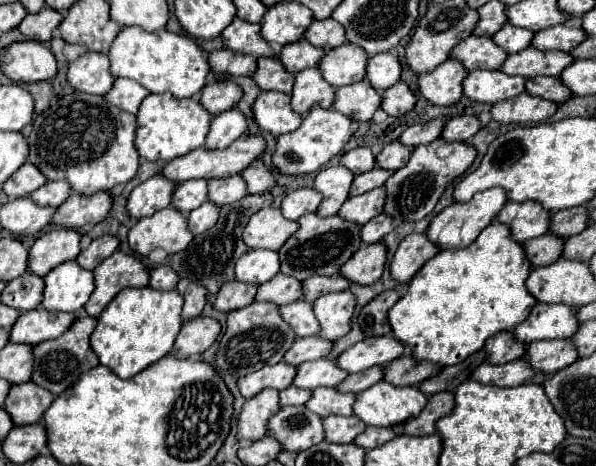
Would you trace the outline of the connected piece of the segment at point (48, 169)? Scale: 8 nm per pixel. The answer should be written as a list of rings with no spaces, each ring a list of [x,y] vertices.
[[[73,92],[59,98],[35,116],[27,142],[29,162],[35,164],[47,180],[67,178],[73,190],[81,194],[111,190],[117,184],[125,184],[137,174],[139,168],[139,154],[135,148],[135,116],[121,112],[121,108],[113,108],[105,96]]]

